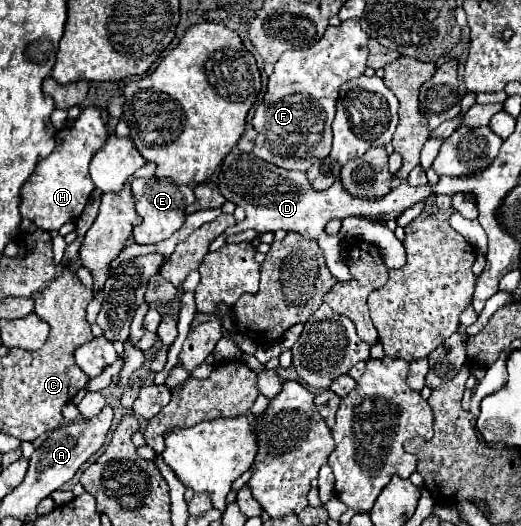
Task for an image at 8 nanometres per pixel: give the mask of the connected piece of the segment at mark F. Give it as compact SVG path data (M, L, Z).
M343 20L341 26L329 26L323 38L305 50L289 50L277 60L273 74L267 82L267 92L263 96L263 104L257 106L251 126L257 130L257 140L253 146L253 154L265 162L271 162L283 170L307 170L317 160L323 160L331 152L331 124L335 116L335 104L339 98L341 84L363 76L367 70L367 48L369 36L359 26L359 20Z

